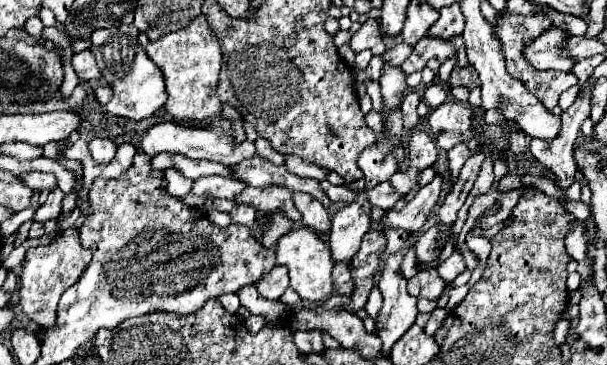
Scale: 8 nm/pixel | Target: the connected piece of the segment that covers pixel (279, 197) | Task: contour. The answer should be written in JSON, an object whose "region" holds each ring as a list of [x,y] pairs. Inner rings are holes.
{"region":[[[268,184],[262,188],[248,186],[242,192],[242,196],[238,196],[236,202],[246,202],[260,212],[284,212],[294,222],[302,220],[302,214],[294,206],[292,192],[286,186],[278,186],[278,184]]]}

